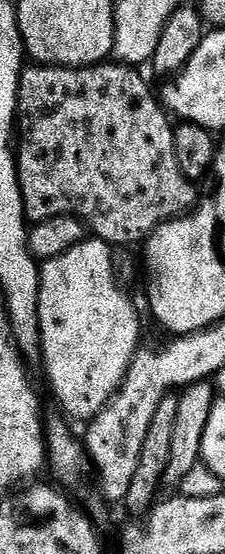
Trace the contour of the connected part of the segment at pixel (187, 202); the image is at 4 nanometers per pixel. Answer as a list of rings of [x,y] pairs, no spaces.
[[[103,62],[88,68],[64,68],[58,65],[29,63],[20,73],[20,89],[16,99],[18,113],[18,151],[16,173],[20,175],[20,189],[24,199],[24,215],[29,221],[39,222],[59,216],[76,216],[83,222],[85,229],[93,237],[104,240],[113,246],[136,244],[147,241],[152,233],[157,232],[176,217],[192,211],[198,203],[197,185],[189,182],[178,166],[178,154],[174,154],[174,124],[169,113],[162,107],[161,101],[152,93],[152,88],[139,76],[135,67],[119,62]]]

